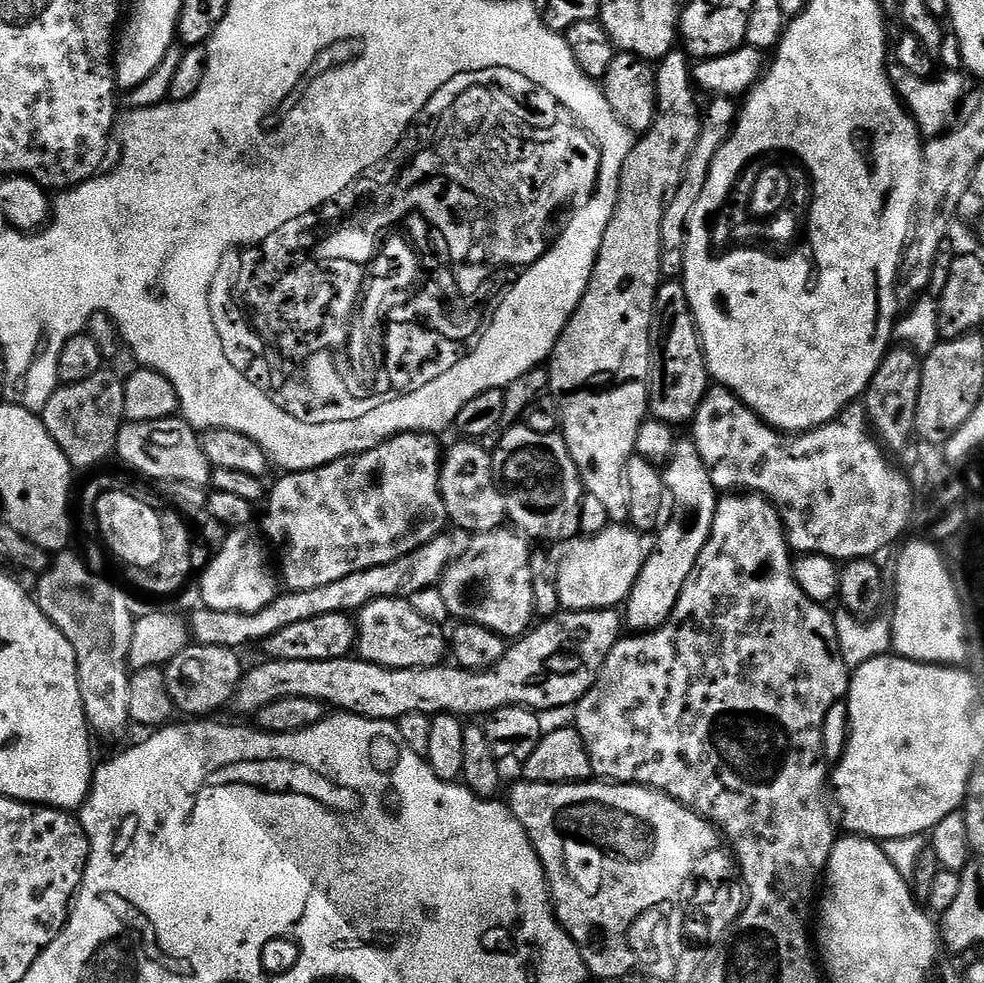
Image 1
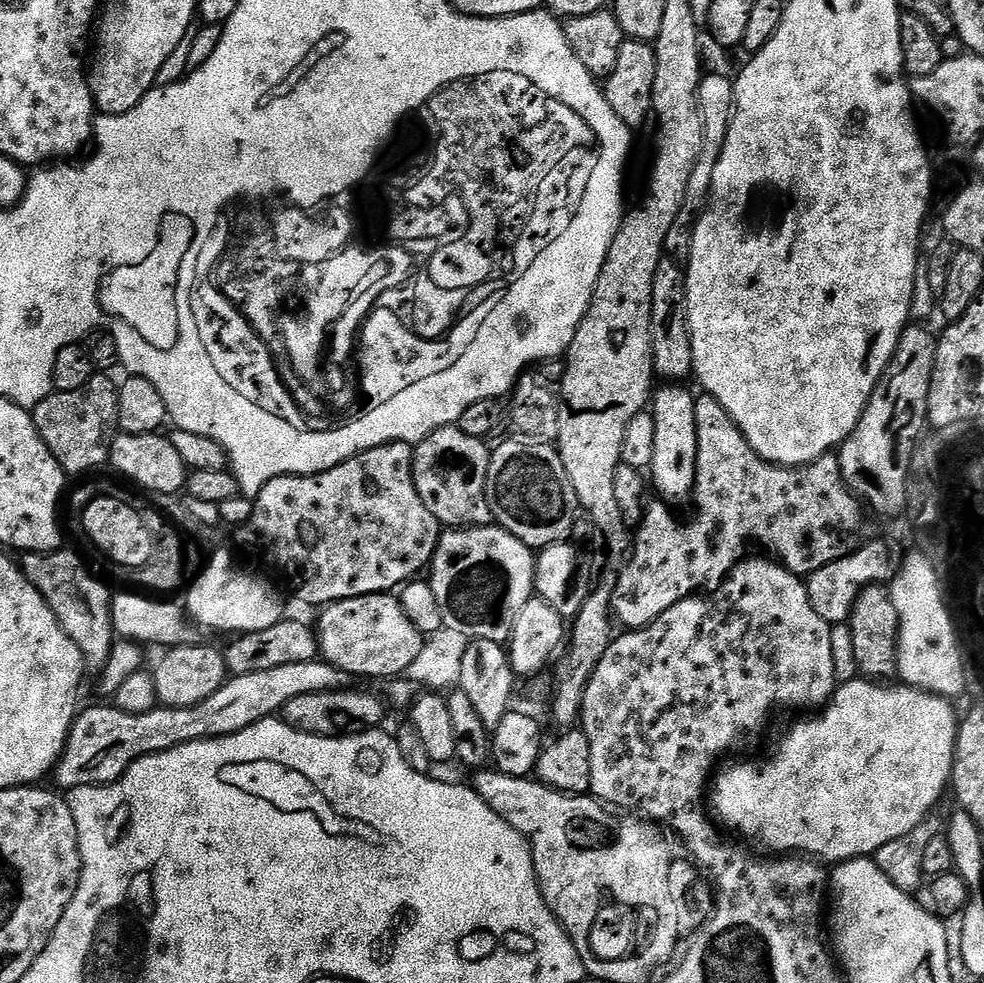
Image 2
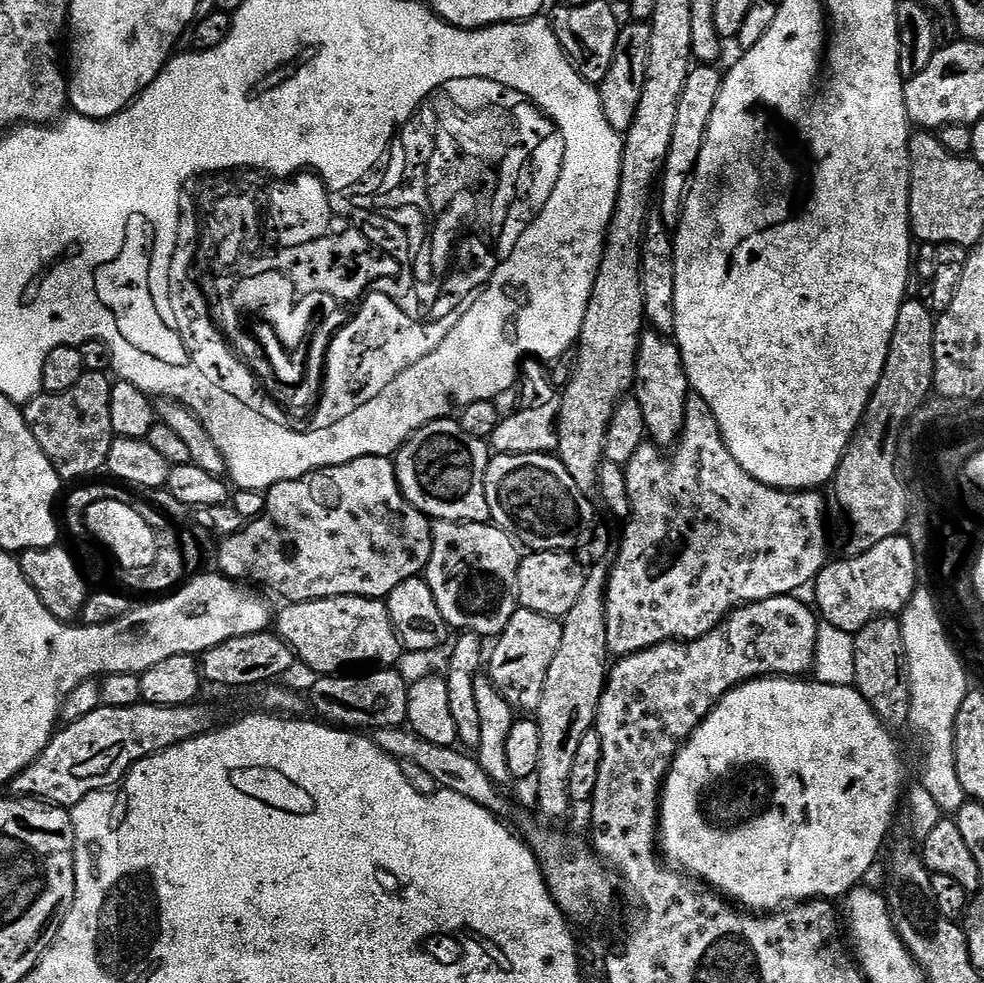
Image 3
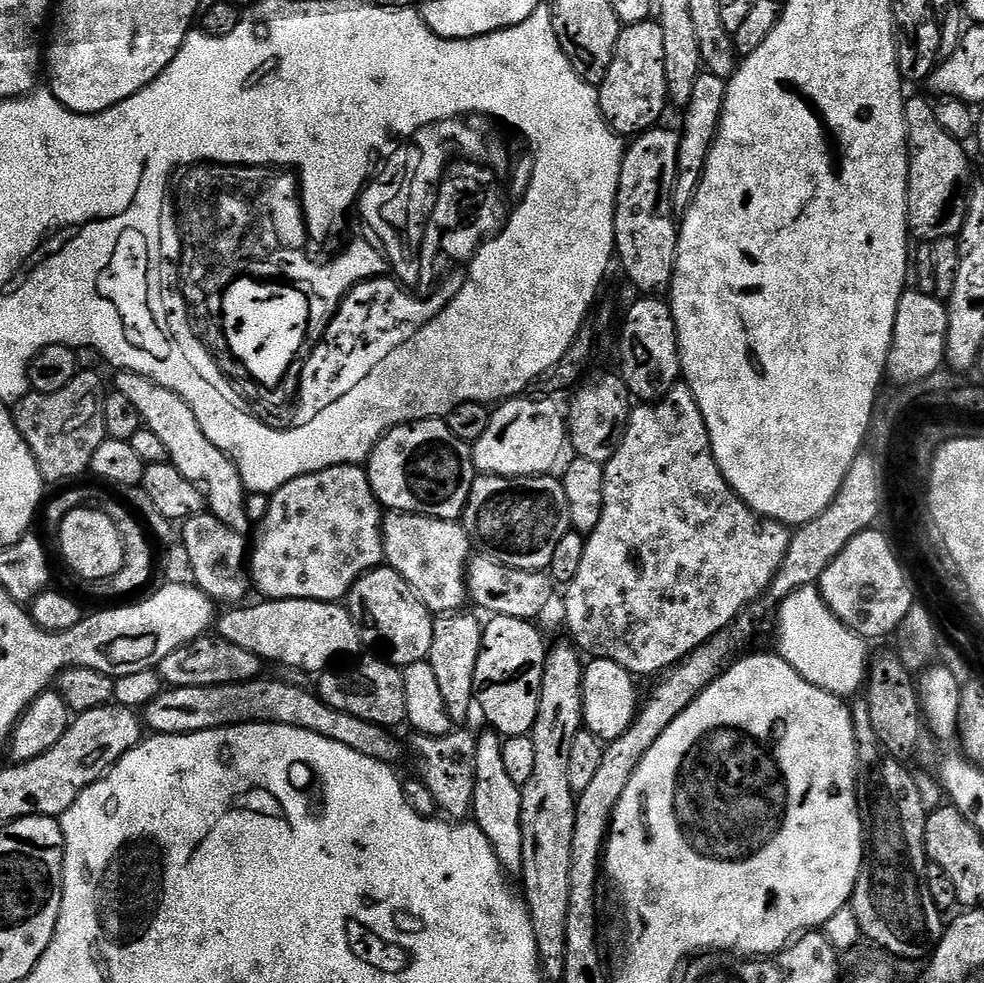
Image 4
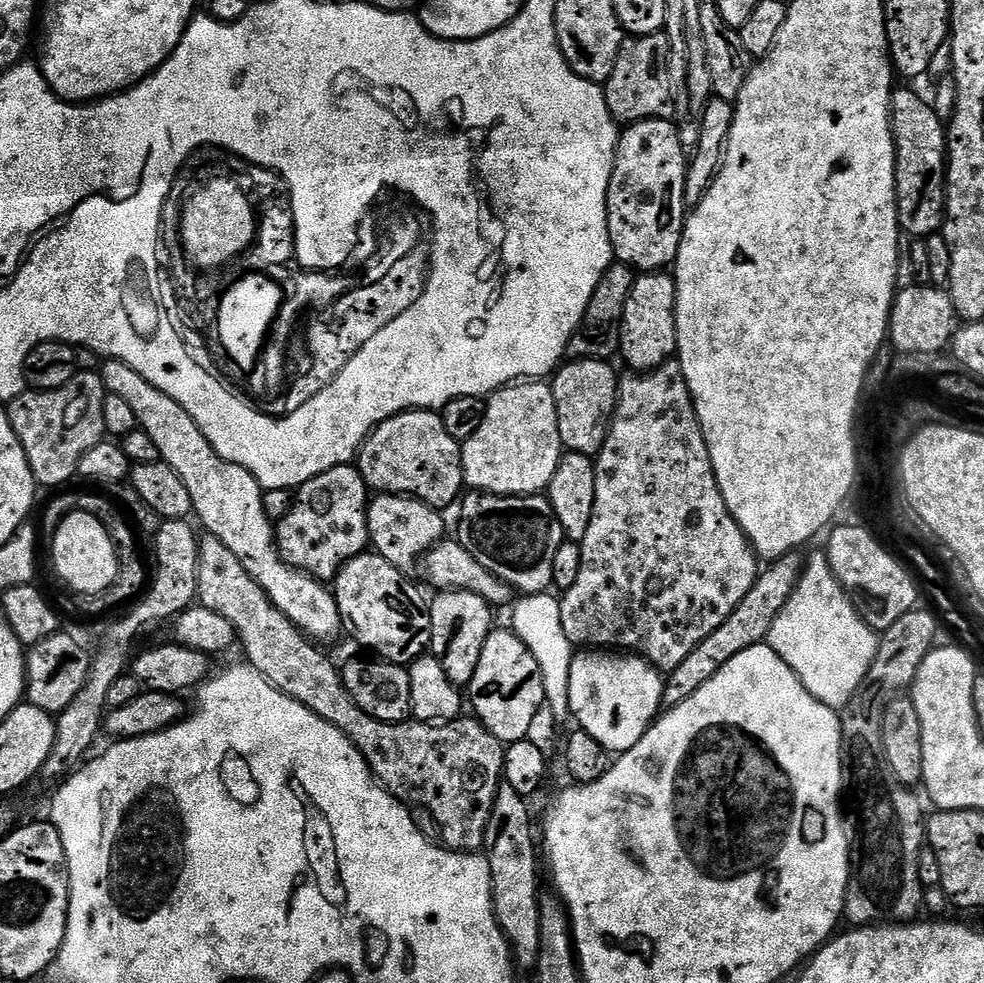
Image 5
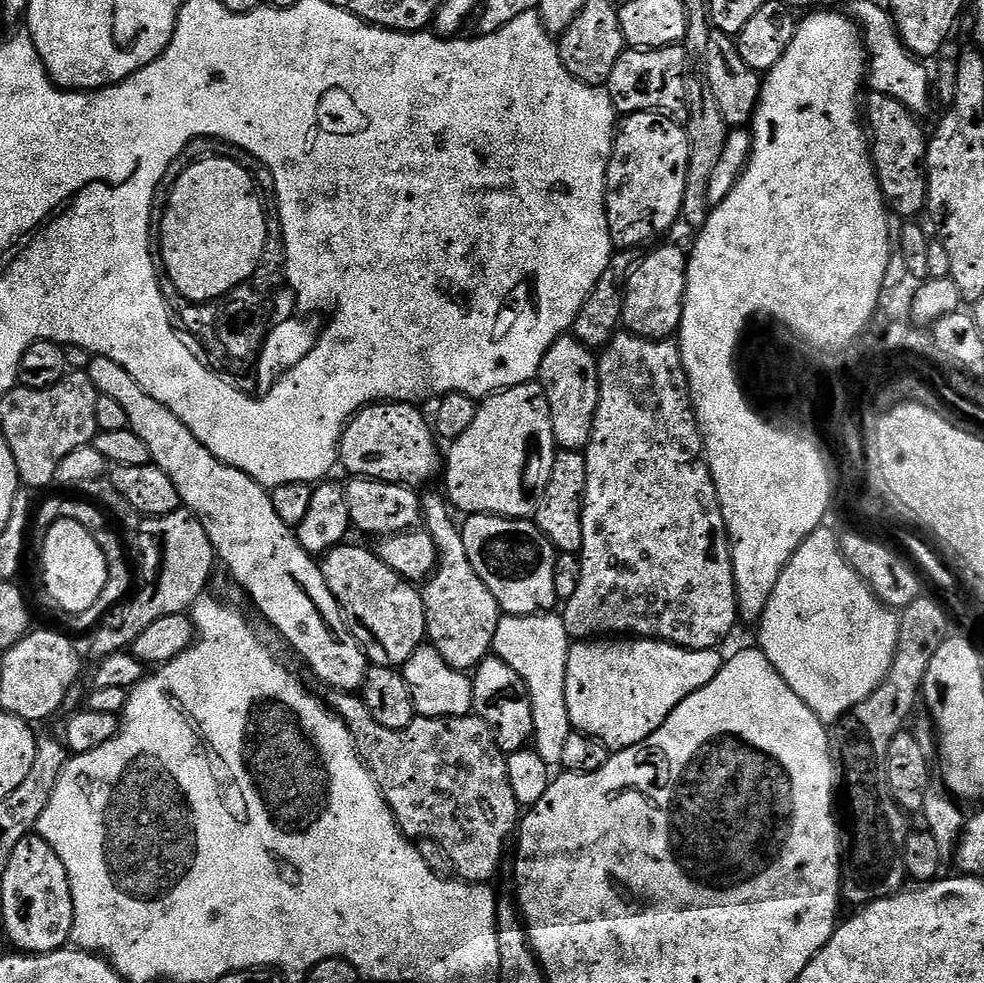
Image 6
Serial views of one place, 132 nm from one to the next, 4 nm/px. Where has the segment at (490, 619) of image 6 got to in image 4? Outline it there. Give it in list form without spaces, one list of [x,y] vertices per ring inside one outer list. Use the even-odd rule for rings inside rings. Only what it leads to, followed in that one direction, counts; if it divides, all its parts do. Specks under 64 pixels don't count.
[[[464,614],[449,615],[437,623],[436,637],[427,658],[446,702],[446,710],[456,726],[467,725],[464,723],[468,715],[474,712],[474,670],[478,666],[478,654],[484,637],[481,621],[476,621],[472,616],[460,615]]]

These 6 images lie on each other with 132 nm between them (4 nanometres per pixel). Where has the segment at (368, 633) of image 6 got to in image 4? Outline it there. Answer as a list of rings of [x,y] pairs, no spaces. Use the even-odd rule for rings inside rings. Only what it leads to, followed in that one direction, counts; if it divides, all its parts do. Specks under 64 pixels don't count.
[[[381,566],[368,572],[350,593],[351,599],[364,600],[364,608],[376,627],[376,632],[388,643],[392,651],[391,663],[397,666],[407,666],[414,662],[427,660],[432,643],[436,637],[437,621],[434,613],[424,604],[419,592],[406,582],[390,566]]]

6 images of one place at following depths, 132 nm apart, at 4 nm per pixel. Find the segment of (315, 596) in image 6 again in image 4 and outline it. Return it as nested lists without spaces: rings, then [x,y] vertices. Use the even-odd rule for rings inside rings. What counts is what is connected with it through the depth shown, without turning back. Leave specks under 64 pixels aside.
[[[117,371],[115,391],[124,395],[138,410],[143,427],[154,430],[154,434],[166,445],[169,461],[190,478],[190,482],[199,484],[206,493],[206,504],[211,515],[221,520],[235,532],[247,533],[249,505],[246,503],[246,489],[238,474],[236,464],[198,426],[194,410],[178,394],[158,386],[150,378],[133,372]]]

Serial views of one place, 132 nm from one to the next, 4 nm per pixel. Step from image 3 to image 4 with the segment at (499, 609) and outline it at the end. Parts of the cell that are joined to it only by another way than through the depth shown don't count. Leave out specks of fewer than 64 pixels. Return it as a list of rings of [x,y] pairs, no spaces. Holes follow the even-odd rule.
[[[392,514],[385,519],[384,558],[394,571],[420,593],[434,614],[452,614],[469,599],[466,569],[473,555],[472,540],[455,520],[436,520],[419,514]]]

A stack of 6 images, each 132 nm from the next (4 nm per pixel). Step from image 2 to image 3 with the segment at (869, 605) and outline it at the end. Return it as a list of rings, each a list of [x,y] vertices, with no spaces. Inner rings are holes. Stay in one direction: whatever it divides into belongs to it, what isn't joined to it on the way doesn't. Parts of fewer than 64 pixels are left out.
[[[876,616],[851,637],[854,642],[854,687],[866,698],[873,714],[889,730],[905,727],[912,713],[912,691],[908,685],[908,659],[902,623],[896,616]]]

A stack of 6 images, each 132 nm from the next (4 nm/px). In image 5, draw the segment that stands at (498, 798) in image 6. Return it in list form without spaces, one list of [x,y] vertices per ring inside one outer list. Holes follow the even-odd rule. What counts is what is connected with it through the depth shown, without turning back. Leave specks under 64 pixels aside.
[[[207,534],[201,535],[199,541],[196,600],[199,607],[214,610],[214,614],[222,614],[222,618],[226,618],[226,622],[234,626],[239,647],[244,647],[243,659],[279,692],[302,702],[302,706],[318,714],[318,718],[342,730],[342,734],[346,734],[346,738],[360,751],[385,792],[412,808],[430,810],[430,814],[434,814],[434,822],[438,822],[440,827],[440,840],[449,849],[479,853],[484,846],[490,810],[504,778],[505,745],[501,744],[498,738],[494,738],[494,734],[490,734],[490,730],[486,730],[475,718],[457,718],[435,724],[421,724],[415,718],[402,724],[370,718],[370,714],[366,714],[366,710],[359,708],[350,698],[344,681],[340,678],[340,668],[332,665],[331,658],[320,649],[323,647],[313,643],[300,631],[298,625],[290,622],[286,614],[282,614],[282,610],[274,607],[266,590],[262,590],[262,586],[258,586],[254,578],[250,578],[250,573],[234,555],[234,550],[228,549],[219,538]]]

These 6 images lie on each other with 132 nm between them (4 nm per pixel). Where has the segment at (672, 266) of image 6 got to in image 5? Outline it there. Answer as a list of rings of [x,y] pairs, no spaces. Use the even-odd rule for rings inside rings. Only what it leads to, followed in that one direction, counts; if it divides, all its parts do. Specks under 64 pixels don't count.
[[[664,270],[637,275],[622,310],[619,359],[624,359],[633,373],[643,374],[661,368],[676,355],[675,275]]]

